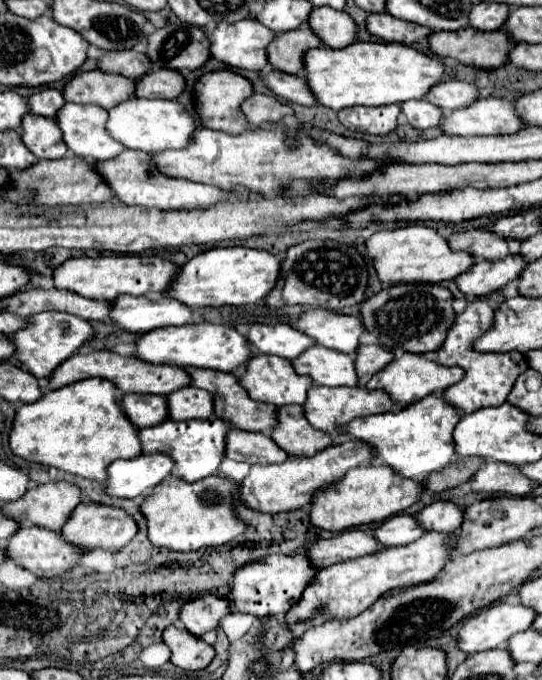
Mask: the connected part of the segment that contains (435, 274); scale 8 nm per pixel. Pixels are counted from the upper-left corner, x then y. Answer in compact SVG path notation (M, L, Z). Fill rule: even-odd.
M408 225L392 231L378 231L366 241L380 281L384 283L440 283L456 279L468 271L476 259L466 251L452 251L436 229L426 225Z

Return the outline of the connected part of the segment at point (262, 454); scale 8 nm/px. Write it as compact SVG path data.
M244 429L228 431L228 459L246 461L250 465L284 463L288 453L280 449L270 437Z

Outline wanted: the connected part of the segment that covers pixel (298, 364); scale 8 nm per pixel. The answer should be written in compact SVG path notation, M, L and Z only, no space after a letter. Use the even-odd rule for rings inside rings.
M314 345L304 355L296 357L294 369L300 375L312 375L316 385L328 385L328 387L358 387L360 377L354 367L356 355L346 355L342 351L332 351L322 345Z

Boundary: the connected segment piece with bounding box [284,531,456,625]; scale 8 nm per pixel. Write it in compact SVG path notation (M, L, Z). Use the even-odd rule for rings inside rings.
M426 531L420 539L398 545L398 547L384 547L384 551L376 551L372 555L364 555L358 559L348 559L342 563L336 563L332 567L320 569L312 583L304 589L304 595L298 603L290 607L286 613L284 623L304 623L304 621L332 621L332 619L352 619L364 611L364 607L372 605L380 595L392 589L410 587L416 583L424 583L428 579L434 579L444 563L448 561L450 553L444 547L444 541L454 537L456 533L436 533Z

